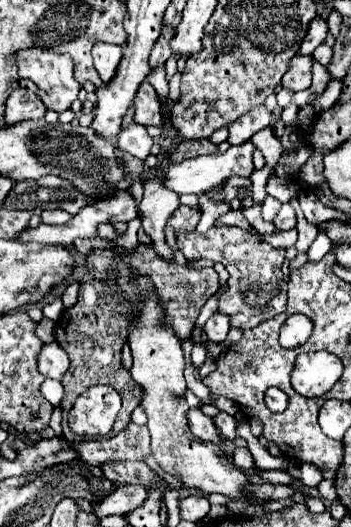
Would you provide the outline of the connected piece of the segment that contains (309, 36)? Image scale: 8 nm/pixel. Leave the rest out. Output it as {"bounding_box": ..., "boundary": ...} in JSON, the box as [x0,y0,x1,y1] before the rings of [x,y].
{"bounding_box":[299,16,329,54],"boundary":[[[317,16],[317,18],[309,24],[309,30],[307,30],[305,38],[303,38],[303,44],[301,44],[301,48],[299,48],[299,54],[313,54],[313,50],[315,50],[319,44],[323,44],[327,32],[329,32],[327,22]]]}

